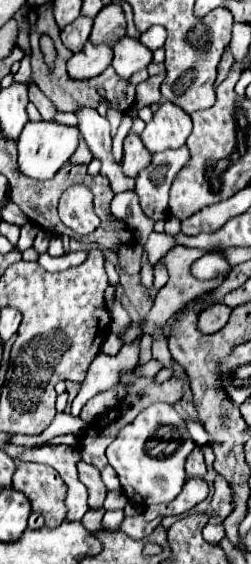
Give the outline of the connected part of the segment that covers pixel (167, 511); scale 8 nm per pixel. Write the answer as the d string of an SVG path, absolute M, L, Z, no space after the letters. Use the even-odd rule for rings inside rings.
M193 477L193 479L187 479L187 483L183 485L181 493L169 501L169 503L163 503L163 505L149 505L147 511L143 513L143 517L147 521L153 521L155 517L165 517L165 515L181 515L189 509L193 509L197 503L201 503L209 493L209 487L205 483L205 479L199 479L199 477Z

